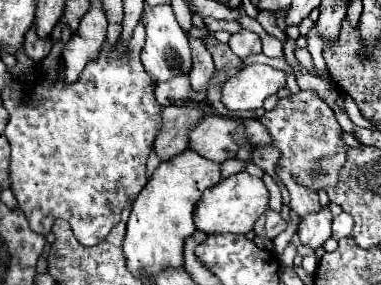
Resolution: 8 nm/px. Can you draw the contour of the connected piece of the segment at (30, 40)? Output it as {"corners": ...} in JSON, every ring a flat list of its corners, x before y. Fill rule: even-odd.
{"corners":[[31,28,31,30,25,34,25,44,23,44,23,50,25,50,25,54,27,54,31,60,41,62,41,60,49,54,49,50,51,50,51,40,49,40,49,38,47,38,47,40,37,38,35,28]]}

